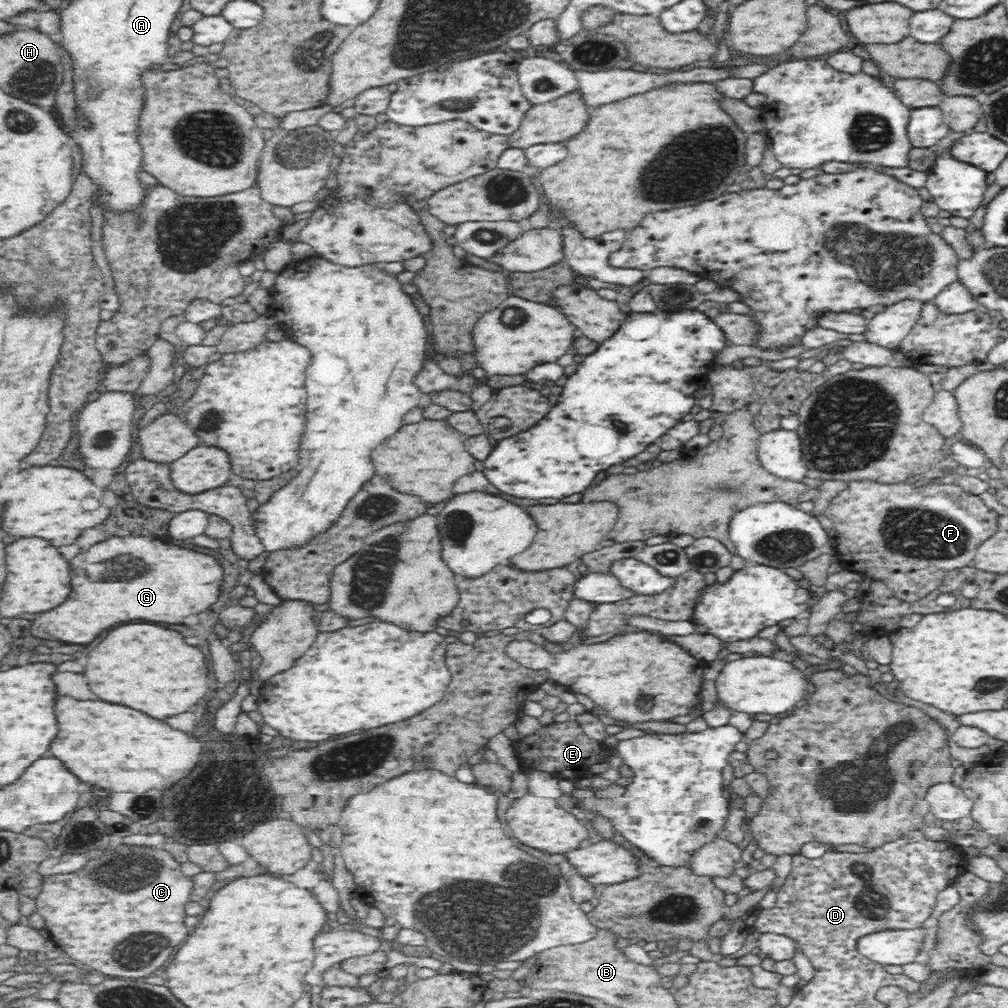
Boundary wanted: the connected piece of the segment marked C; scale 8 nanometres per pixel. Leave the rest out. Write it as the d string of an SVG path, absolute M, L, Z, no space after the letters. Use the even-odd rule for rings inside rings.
M122 845L117 850L94 850L88 855L86 864L80 870L44 879L42 892L36 898L36 912L46 921L45 928L50 933L50 939L63 954L68 955L71 962L108 976L145 979L171 957L183 940L187 940L190 930L186 928L184 919L187 916L186 904L190 902L194 886L193 878L182 874L181 863L174 860L174 856L162 846ZM102 884L122 892L110 894Z

